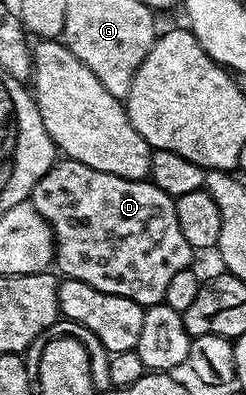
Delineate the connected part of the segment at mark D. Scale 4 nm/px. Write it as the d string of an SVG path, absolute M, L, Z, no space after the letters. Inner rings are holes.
M62 158L36 182L28 200L54 232L57 271L67 280L88 282L88 286L104 294L132 298L132 302L143 306L161 304L172 277L195 263L196 249L184 238L177 221L175 197L157 188L149 179L120 178L104 170L92 170L92 166L84 166L84 162Z

